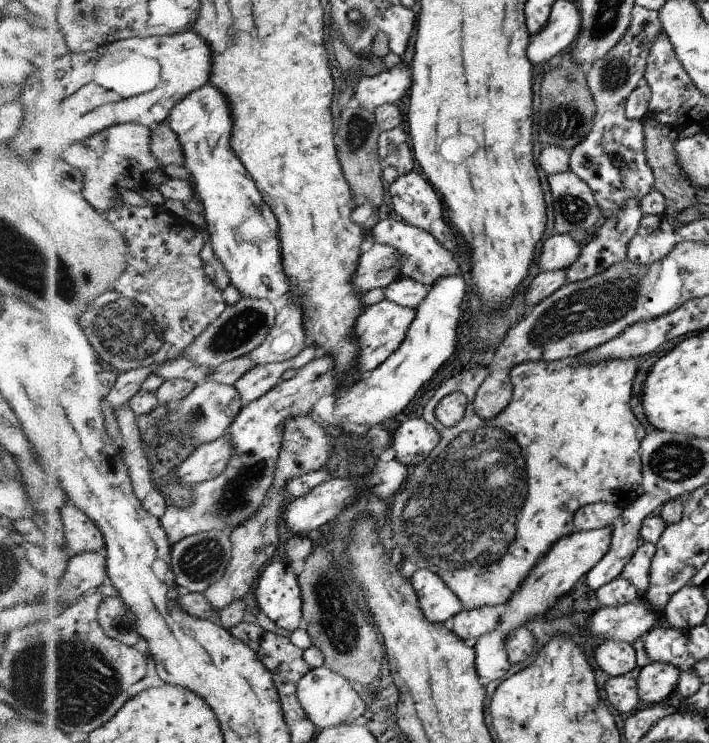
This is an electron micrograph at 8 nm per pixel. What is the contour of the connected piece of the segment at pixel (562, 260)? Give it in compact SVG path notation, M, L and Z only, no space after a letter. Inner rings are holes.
M566 233L552 236L542 244L540 270L549 272L568 269L580 254L580 244Z

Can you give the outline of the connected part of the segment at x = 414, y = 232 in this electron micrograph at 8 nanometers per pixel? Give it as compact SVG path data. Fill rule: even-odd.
M382 220L374 226L372 235L375 243L390 244L403 255L403 265L399 277L403 275L406 278L412 278L429 288L438 278L461 272L453 253L432 233L426 232L422 228L416 228L412 224L406 224L404 220Z

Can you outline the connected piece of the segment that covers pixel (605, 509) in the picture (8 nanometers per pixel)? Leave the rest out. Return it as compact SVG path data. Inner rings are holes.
M611 503L588 504L573 517L575 531L588 531L612 526L623 510Z

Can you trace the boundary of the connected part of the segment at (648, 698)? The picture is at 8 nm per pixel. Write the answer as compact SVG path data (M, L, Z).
M652 662L642 668L638 674L638 696L646 704L667 703L676 693L678 680L683 671L666 662Z

